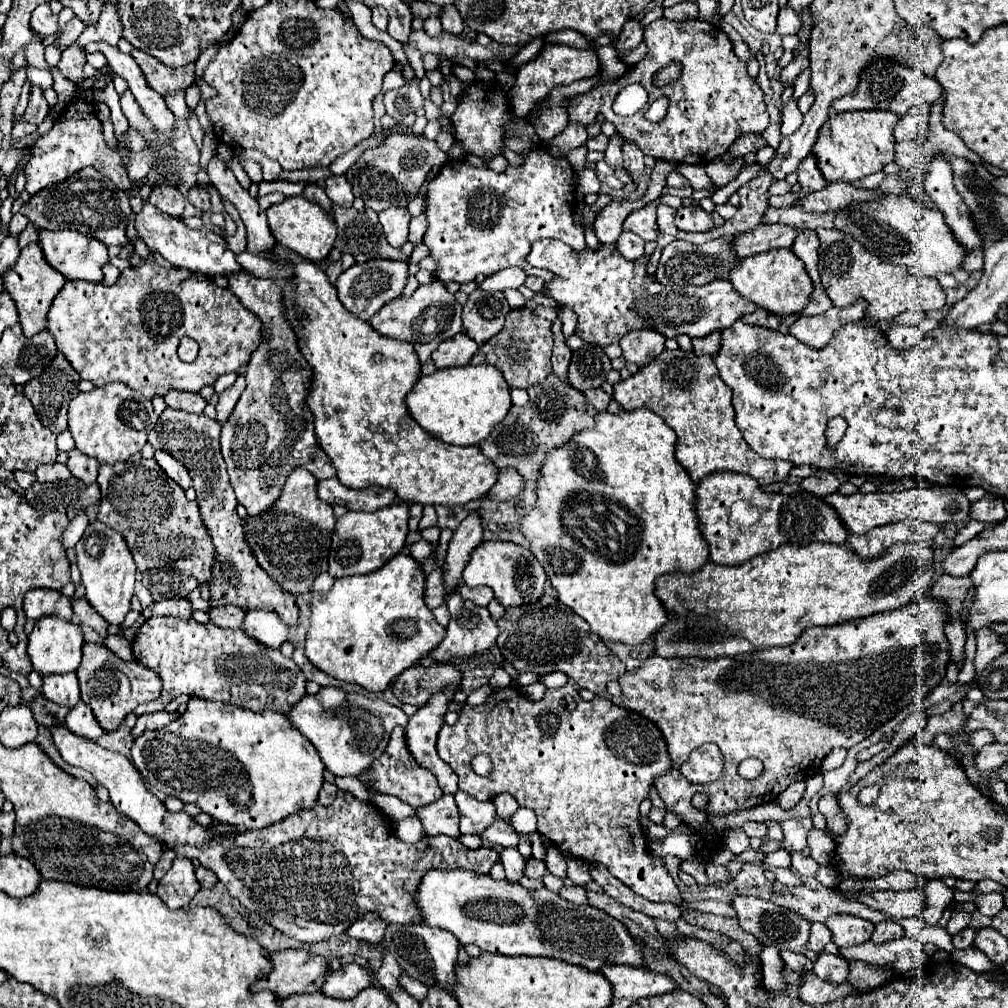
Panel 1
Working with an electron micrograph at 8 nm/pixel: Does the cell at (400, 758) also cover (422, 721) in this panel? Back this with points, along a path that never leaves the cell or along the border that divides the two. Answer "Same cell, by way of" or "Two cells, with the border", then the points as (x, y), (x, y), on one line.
Two cells, with the border (405, 727), (404, 735), (408, 751), (411, 751), (413, 758), (415, 758), (416, 763), (419, 763), (420, 767), (433, 772), (436, 777)

